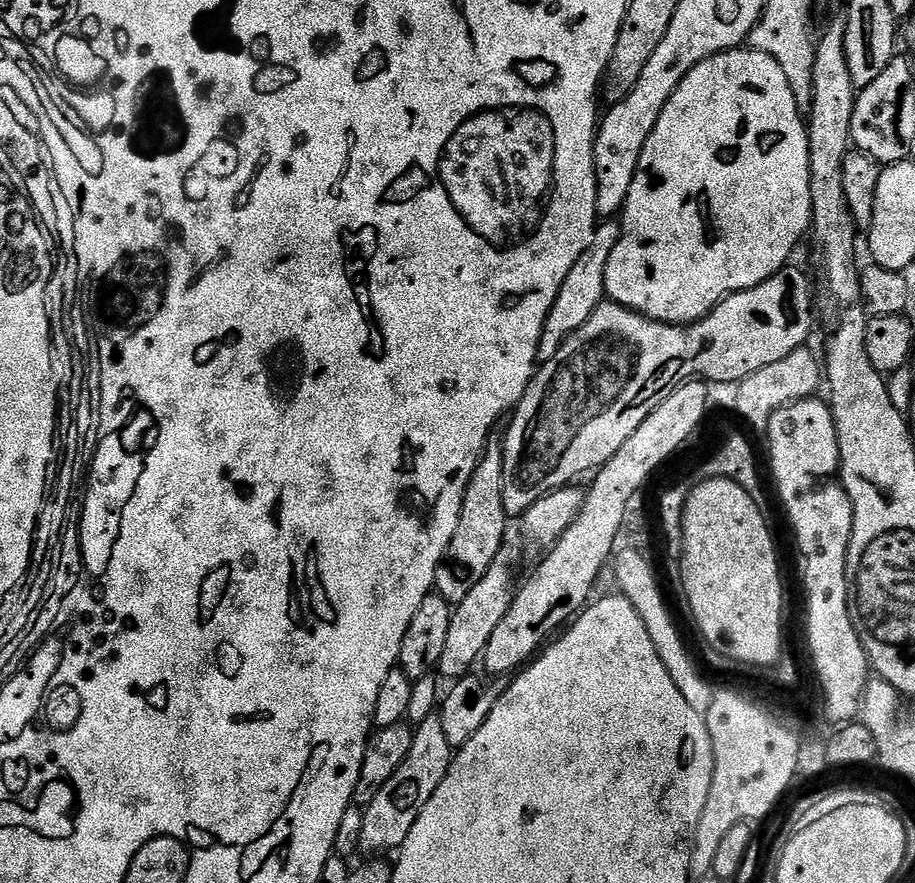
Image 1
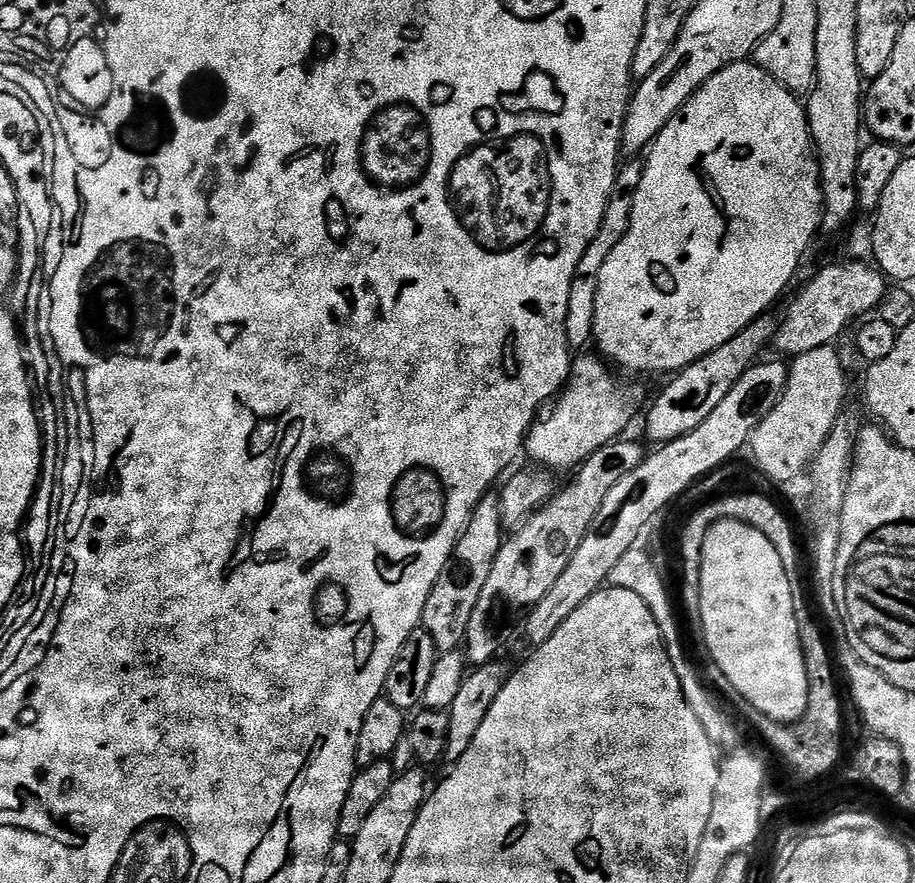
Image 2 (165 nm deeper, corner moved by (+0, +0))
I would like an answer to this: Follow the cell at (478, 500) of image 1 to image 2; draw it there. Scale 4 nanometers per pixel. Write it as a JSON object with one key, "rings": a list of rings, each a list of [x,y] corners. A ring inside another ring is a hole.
{"rings":[[[489,494],[481,498],[472,512],[466,530],[458,538],[448,559],[448,566],[442,570],[430,598],[426,598],[422,627],[434,638],[437,653],[455,652],[467,641],[470,614],[482,598],[482,589],[486,587],[486,578],[490,578],[490,566],[498,558],[498,550],[506,539],[506,525],[500,509],[500,497]]]}

